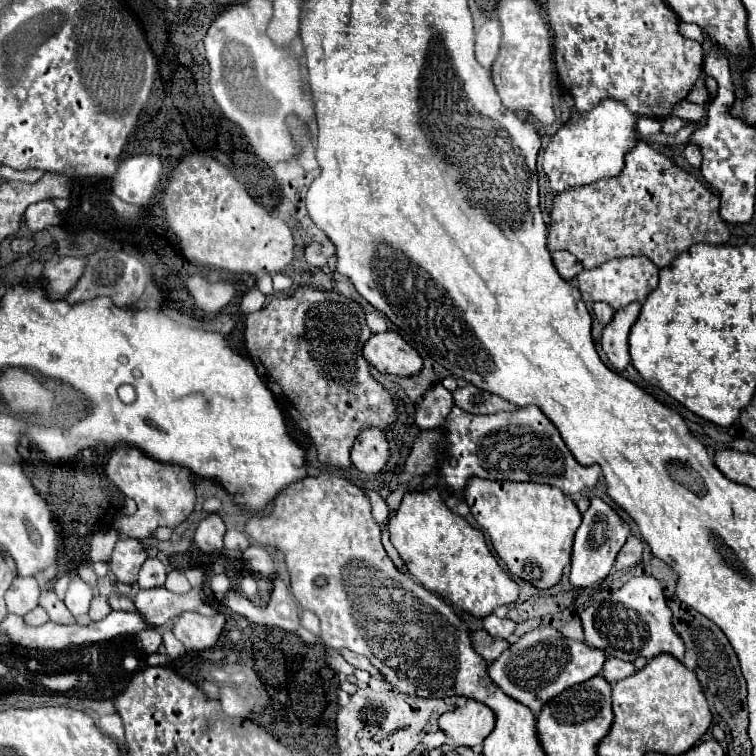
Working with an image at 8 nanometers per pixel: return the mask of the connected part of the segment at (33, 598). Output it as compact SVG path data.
M17 577L5 593L7 609L15 615L27 615L39 605L39 583L35 577Z

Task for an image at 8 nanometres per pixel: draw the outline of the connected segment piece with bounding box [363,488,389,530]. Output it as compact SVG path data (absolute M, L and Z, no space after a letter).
M364 489L365 494L369 497L369 500L371 502L372 506L372 514L377 523L379 523L379 526L381 527L381 530L384 525L384 520L387 519L389 514L389 509L387 507L385 499L383 499L377 491Z

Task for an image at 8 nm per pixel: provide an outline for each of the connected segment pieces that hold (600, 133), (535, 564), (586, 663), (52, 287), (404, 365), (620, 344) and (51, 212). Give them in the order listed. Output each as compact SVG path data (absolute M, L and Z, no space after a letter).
M603 99L587 113L573 113L571 119L557 129L543 153L543 171L547 173L555 193L571 187L595 183L603 177L615 177L623 169L625 155L639 143L635 131L637 115L615 99Z
M471 479L467 505L515 577L539 589L551 589L561 581L563 569L571 565L573 537L581 525L581 513L571 497L551 485Z
M541 627L525 633L515 645L511 645L495 663L487 665L487 675L515 701L527 705L535 715L541 707L563 689L569 689L577 683L583 683L601 673L601 667L607 659L603 649L589 647L581 641L563 637L557 629Z
M53 257L47 261L43 275L47 281L47 293L51 299L63 299L83 275L87 257Z
M395 331L373 335L363 347L363 357L379 373L411 377L423 369L421 355Z
M631 303L627 309L615 311L615 317L603 329L603 351L615 369L625 369L629 363L629 329L637 321L641 311L641 303Z
M39 201L27 207L25 211L25 225L29 231L43 231L51 225L59 225L61 221L61 213L57 211L57 207L51 201Z

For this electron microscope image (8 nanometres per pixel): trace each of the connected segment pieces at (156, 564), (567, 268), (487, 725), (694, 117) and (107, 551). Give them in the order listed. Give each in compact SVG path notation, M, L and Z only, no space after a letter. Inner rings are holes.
M147 559L139 571L137 585L141 589L155 589L165 585L165 565L159 559Z
M555 251L553 265L563 279L573 279L577 277L579 271L583 271L583 265L579 265L579 259L569 251Z
M469 699L463 707L447 711L439 717L439 727L455 743L477 747L495 727L495 713L483 703Z
M685 99L679 105L675 105L675 109L673 109L671 115L681 117L683 121L703 121L705 107L703 105L697 105L697 103L691 103L691 101Z
M113 529L95 533L91 539L91 551L89 551L91 561L109 561L117 539L119 539L119 533L115 533Z

